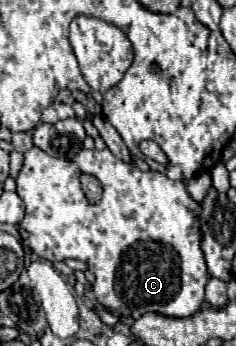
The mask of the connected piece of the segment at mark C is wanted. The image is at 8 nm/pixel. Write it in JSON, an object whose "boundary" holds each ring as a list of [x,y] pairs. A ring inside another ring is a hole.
{"boundary":[[[32,147],[24,153],[24,165],[22,165],[22,171],[20,175],[16,177],[16,193],[22,197],[24,205],[26,205],[26,215],[24,219],[20,221],[20,237],[22,237],[22,243],[28,245],[38,257],[46,259],[46,261],[64,261],[64,259],[80,259],[88,265],[88,269],[96,275],[96,281],[94,281],[94,295],[96,295],[96,301],[106,309],[110,311],[112,315],[116,317],[132,317],[132,319],[140,319],[142,315],[146,313],[160,313],[160,315],[166,315],[166,317],[176,317],[176,319],[186,319],[186,317],[192,317],[196,311],[200,311],[202,303],[204,303],[204,287],[210,279],[208,271],[206,271],[206,263],[204,263],[204,253],[200,249],[200,205],[192,199],[192,195],[188,193],[186,185],[182,181],[172,181],[168,179],[166,175],[162,173],[154,173],[154,171],[148,171],[148,173],[142,173],[138,171],[132,163],[126,163],[118,157],[114,157],[108,149],[82,149],[74,159],[54,159],[50,157],[48,153],[44,153],[42,149],[38,147]],[[80,175],[94,175],[100,185],[102,185],[102,197],[98,203],[90,203],[86,199],[86,195],[82,193],[82,187],[80,187]]]}

